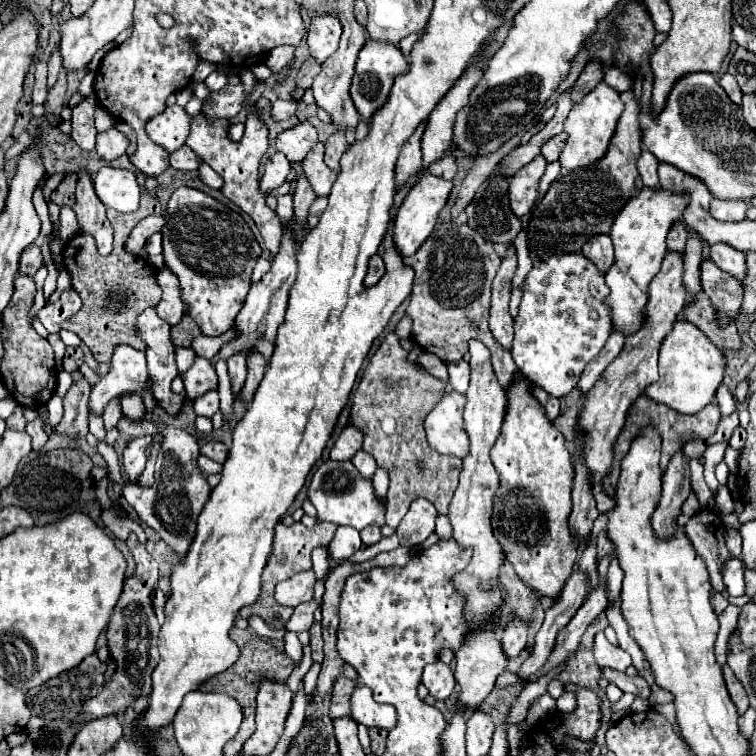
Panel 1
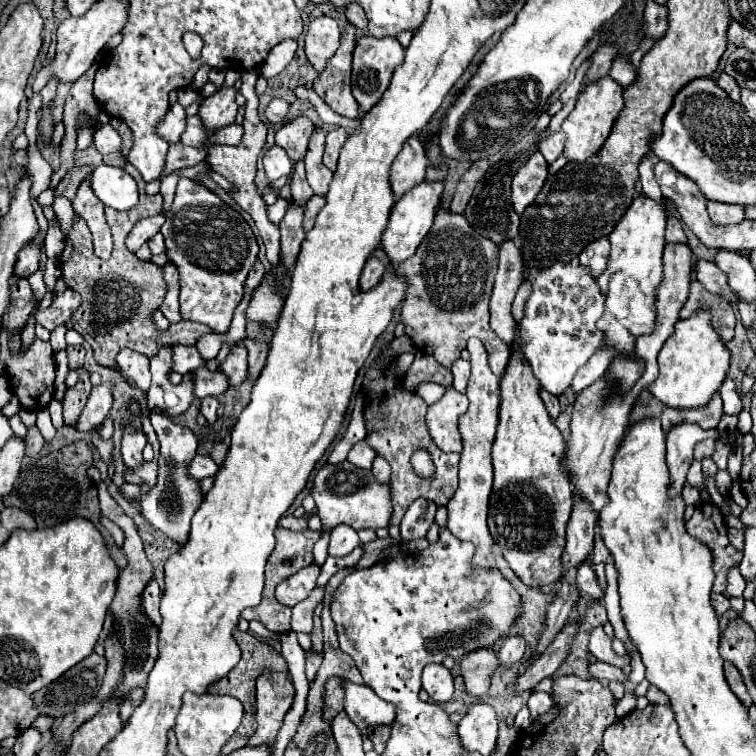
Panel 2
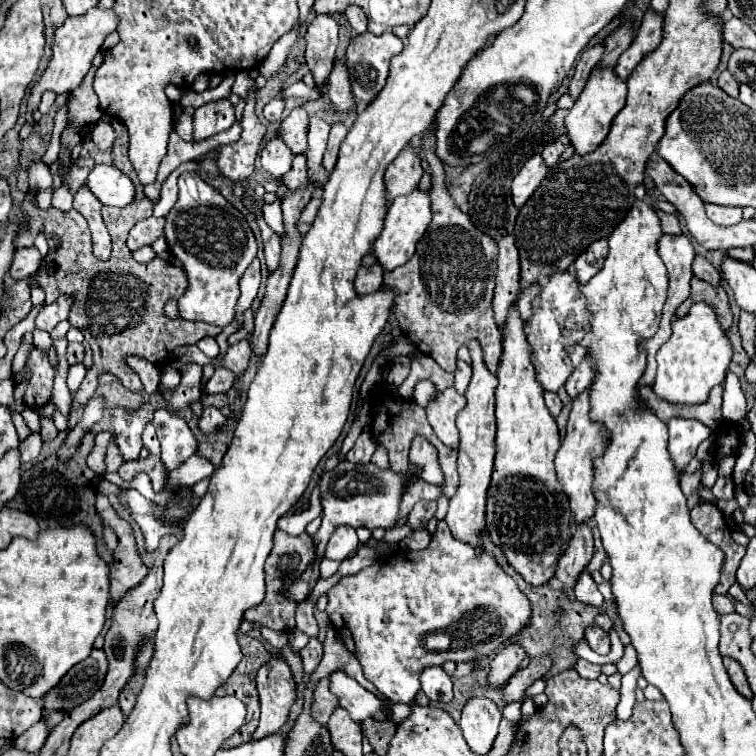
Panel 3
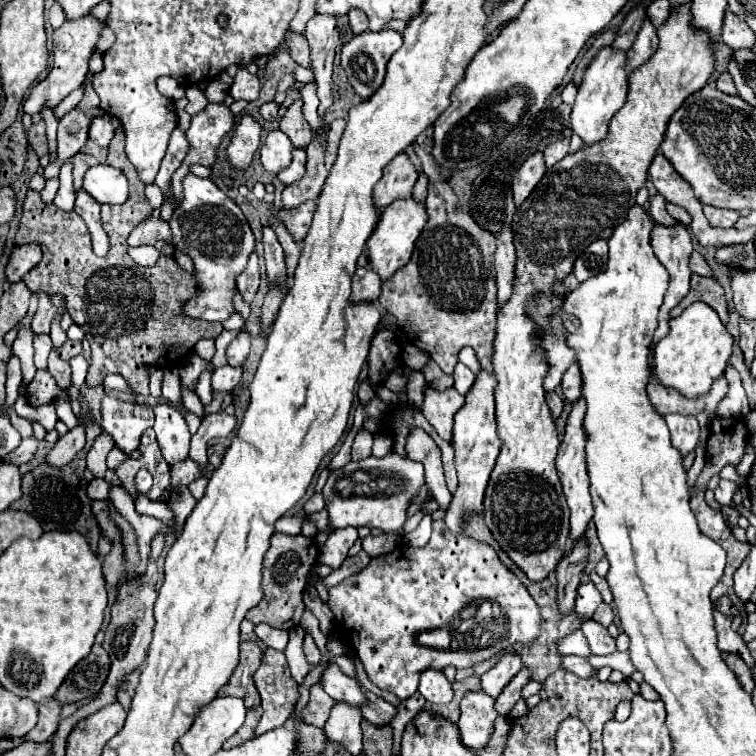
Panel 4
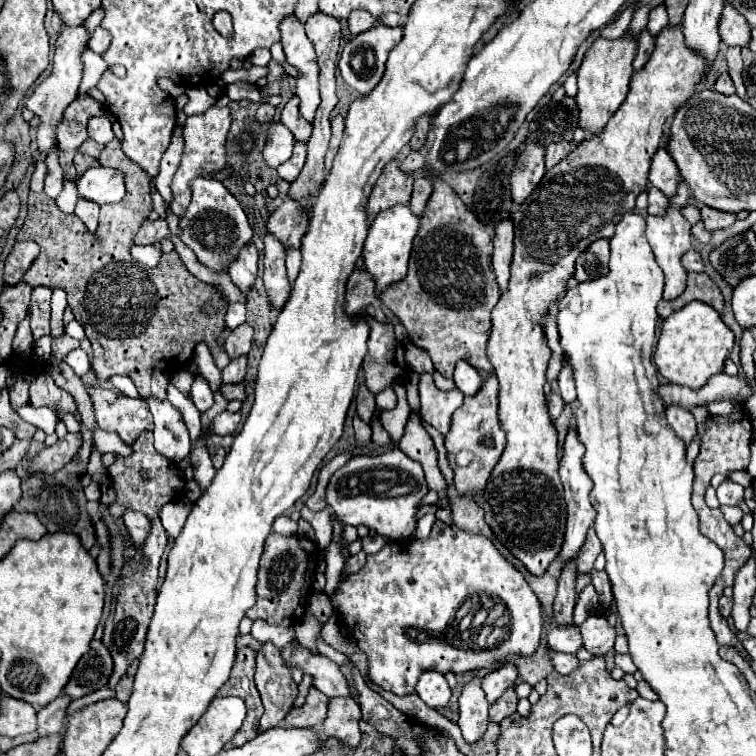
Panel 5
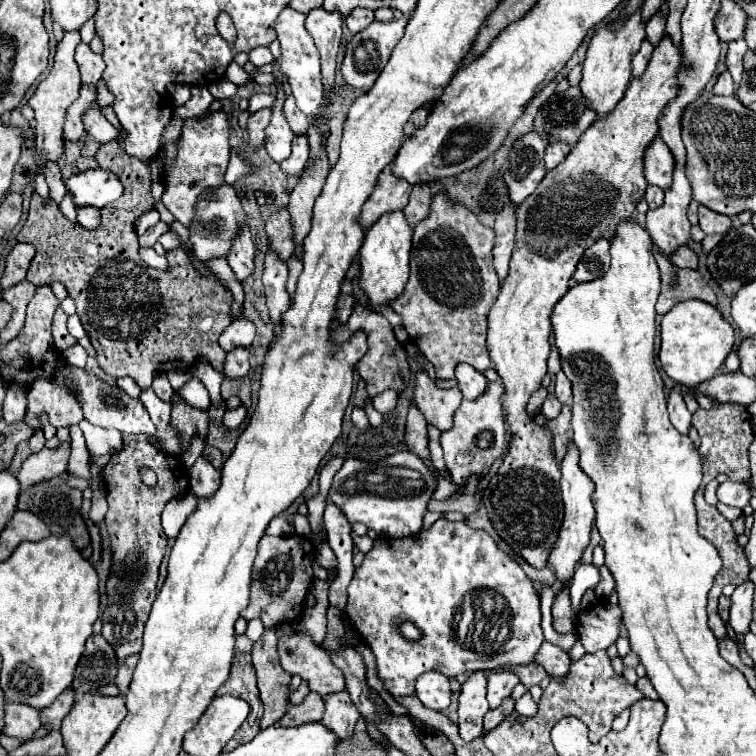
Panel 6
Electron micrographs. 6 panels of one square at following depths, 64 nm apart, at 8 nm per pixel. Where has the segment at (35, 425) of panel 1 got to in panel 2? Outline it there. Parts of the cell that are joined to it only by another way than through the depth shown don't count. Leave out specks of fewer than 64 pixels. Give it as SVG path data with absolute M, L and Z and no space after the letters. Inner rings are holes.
M32 426L32 428L30 428L30 434L26 436L26 456L36 456L36 454L40 454L42 446L44 446L42 434L40 434L38 426Z

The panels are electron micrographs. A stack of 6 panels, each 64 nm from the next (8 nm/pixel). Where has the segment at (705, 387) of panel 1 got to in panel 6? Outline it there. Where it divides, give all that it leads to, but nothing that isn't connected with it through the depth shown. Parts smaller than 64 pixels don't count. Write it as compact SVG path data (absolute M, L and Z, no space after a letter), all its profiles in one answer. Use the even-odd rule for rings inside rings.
M684 300L662 316L662 346L660 362L666 374L678 384L698 386L718 374L722 362L732 352L734 328L726 322L720 310L702 300Z

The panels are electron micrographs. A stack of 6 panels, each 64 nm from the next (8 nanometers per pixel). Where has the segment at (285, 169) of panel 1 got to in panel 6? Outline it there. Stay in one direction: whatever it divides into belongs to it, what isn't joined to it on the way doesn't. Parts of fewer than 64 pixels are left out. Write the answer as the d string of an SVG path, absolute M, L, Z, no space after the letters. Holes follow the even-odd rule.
M278 90L276 96L274 96L274 104L270 106L272 110L272 118L270 118L270 124L266 128L266 138L264 138L264 146L266 146L266 152L270 154L272 160L276 162L282 162L286 160L286 156L290 156L290 144L292 144L292 138L294 138L294 132L290 130L286 118L284 118L284 92Z

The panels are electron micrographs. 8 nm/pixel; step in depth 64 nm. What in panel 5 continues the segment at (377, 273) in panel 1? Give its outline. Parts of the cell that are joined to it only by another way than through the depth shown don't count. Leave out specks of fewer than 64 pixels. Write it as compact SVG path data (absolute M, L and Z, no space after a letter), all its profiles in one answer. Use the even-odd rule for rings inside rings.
M356 270L346 284L346 298L344 298L344 312L354 316L360 308L366 308L376 300L374 294L374 280L364 270Z

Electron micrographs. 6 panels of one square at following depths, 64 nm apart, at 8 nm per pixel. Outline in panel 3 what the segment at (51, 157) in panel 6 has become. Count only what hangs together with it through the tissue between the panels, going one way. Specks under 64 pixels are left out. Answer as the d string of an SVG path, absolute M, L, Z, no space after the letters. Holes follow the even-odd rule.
M92 8L90 12L76 16L76 18L68 18L60 28L56 28L54 32L54 44L52 44L52 60L48 62L46 72L40 76L40 80L32 86L32 94L28 98L28 110L34 112L38 110L40 98L46 90L54 92L54 94L70 94L74 88L80 86L82 78L86 76L86 72L92 66L92 58L98 54L104 38L114 32L118 26L118 16L114 16L114 10L100 10L100 8Z

